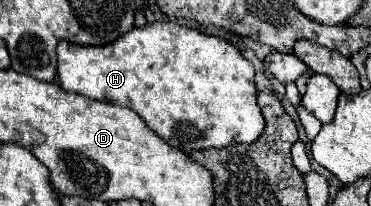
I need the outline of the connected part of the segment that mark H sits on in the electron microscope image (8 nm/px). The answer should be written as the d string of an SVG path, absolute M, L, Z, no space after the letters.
M154 22L144 28L134 26L128 34L106 46L80 46L60 40L56 54L56 80L62 90L132 108L144 118L152 132L182 152L224 148L234 142L250 144L258 140L264 130L264 118L256 104L254 66L240 54L236 46L218 36L208 36L176 22Z

